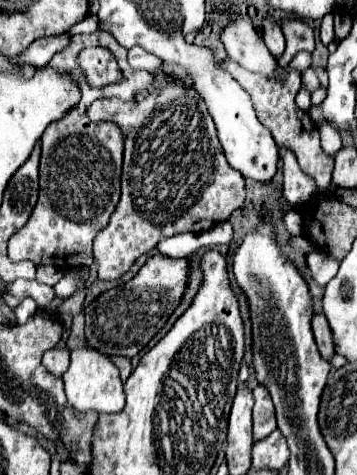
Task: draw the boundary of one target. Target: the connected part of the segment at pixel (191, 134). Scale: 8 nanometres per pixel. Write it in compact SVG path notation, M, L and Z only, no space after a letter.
M166 67L160 71L166 73L168 79L156 93L128 103L102 97L88 109L90 121L114 121L124 135L122 197L108 227L94 239L98 279L104 281L122 277L134 261L150 253L160 239L186 231L202 233L224 223L246 199L244 179L228 167L204 99Z

